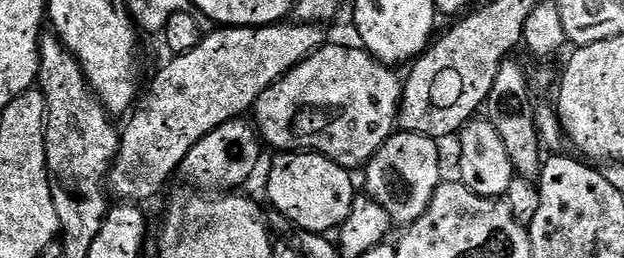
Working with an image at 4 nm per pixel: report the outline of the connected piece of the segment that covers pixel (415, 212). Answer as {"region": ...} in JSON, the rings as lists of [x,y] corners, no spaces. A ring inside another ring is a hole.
{"region":[[[395,132],[375,152],[372,160],[366,163],[364,167],[364,173],[366,173],[365,193],[374,198],[376,204],[380,204],[380,208],[384,208],[384,212],[388,212],[390,221],[395,227],[405,228],[411,226],[416,220],[420,220],[420,216],[424,216],[424,212],[428,208],[428,204],[432,200],[436,188],[443,181],[442,158],[438,155],[438,146],[439,143],[428,136]]]}

